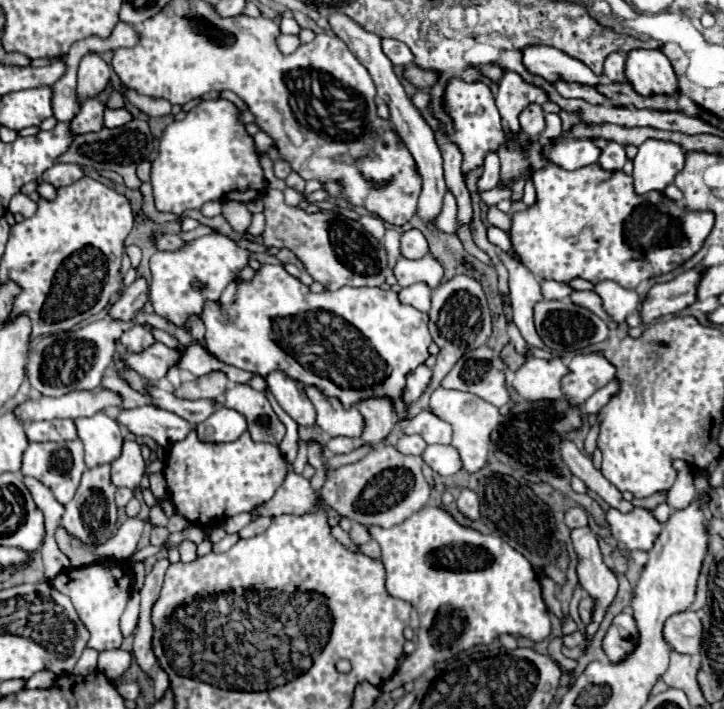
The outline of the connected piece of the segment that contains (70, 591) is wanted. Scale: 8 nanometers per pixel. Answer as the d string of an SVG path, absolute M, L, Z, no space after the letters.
M104 558L102 562L94 562L90 566L80 566L80 568L64 568L64 572L56 574L50 584L66 594L82 624L90 632L88 648L104 652L104 650L114 650L120 648L122 644L122 632L120 632L120 616L130 600L132 594L132 564L128 560L114 560L114 558Z

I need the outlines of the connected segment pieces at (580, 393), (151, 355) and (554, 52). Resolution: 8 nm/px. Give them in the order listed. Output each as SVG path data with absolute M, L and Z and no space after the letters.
M600 352L578 354L568 366L570 374L564 376L562 388L568 400L576 400L576 404L584 404L598 388L606 386L616 376L614 364Z
M156 342L152 348L146 348L140 356L128 356L128 352L124 352L124 362L128 364L128 368L140 372L144 378L158 382L166 376L168 368L178 366L180 354Z
M532 46L524 48L524 66L550 82L578 82L586 86L598 86L602 78L594 74L584 62L568 56L566 52L552 48L552 46Z

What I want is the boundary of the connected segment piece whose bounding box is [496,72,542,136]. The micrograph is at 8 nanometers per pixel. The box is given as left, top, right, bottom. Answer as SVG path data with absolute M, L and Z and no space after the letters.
M506 72L504 78L496 86L496 106L500 110L502 120L506 122L508 132L520 134L522 128L518 124L518 114L532 102L536 102L538 94L542 94L542 88L528 84L522 80L516 72Z

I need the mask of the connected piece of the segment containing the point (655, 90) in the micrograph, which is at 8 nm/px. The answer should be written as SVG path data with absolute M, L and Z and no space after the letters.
M630 50L626 58L626 78L642 96L674 94L678 90L674 68L660 50Z

